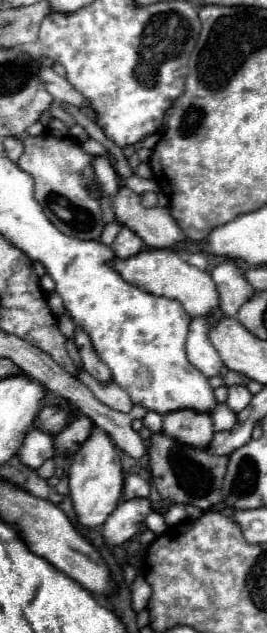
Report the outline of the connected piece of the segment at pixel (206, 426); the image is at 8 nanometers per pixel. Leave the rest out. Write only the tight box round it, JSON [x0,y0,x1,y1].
[163,409,215,447]

